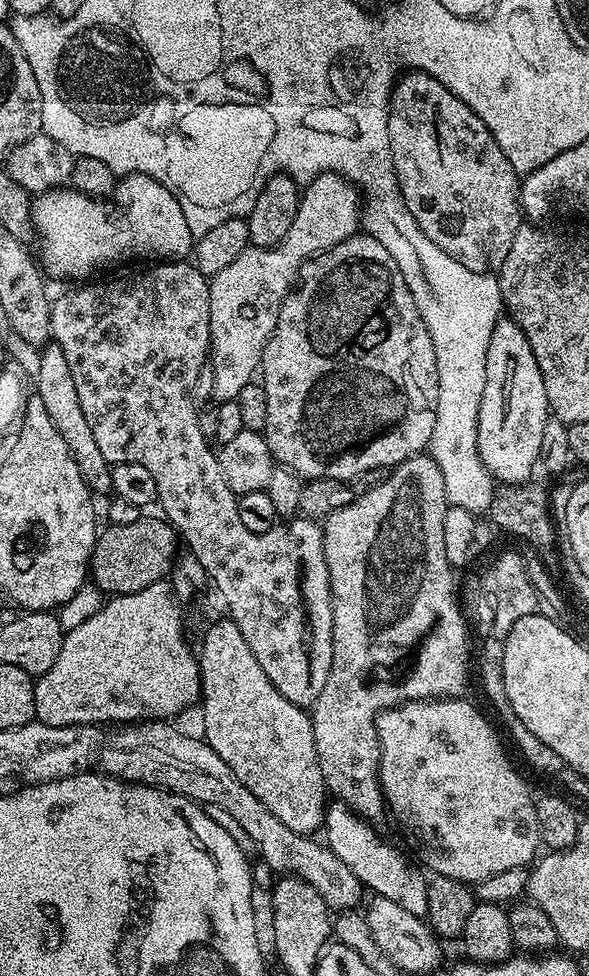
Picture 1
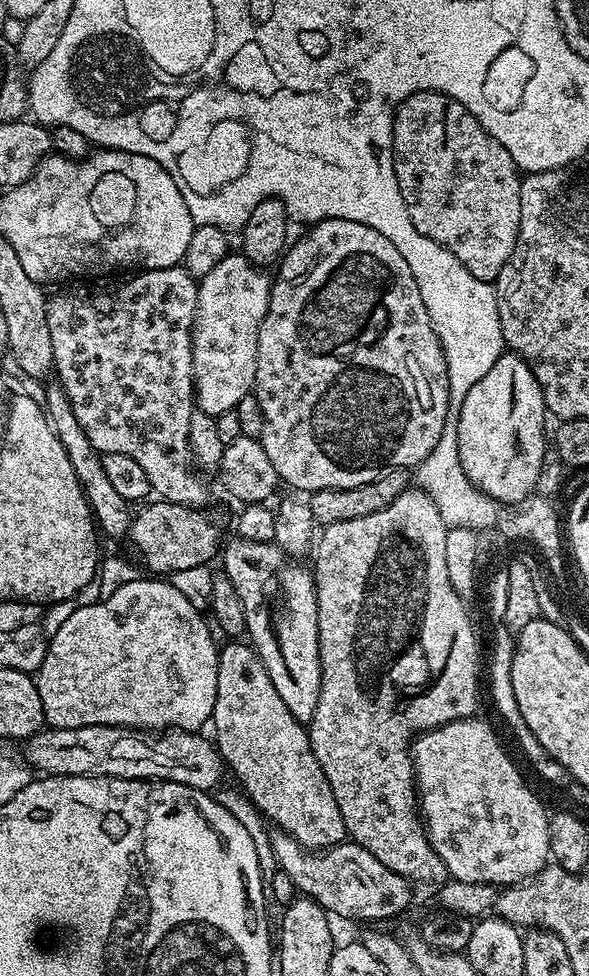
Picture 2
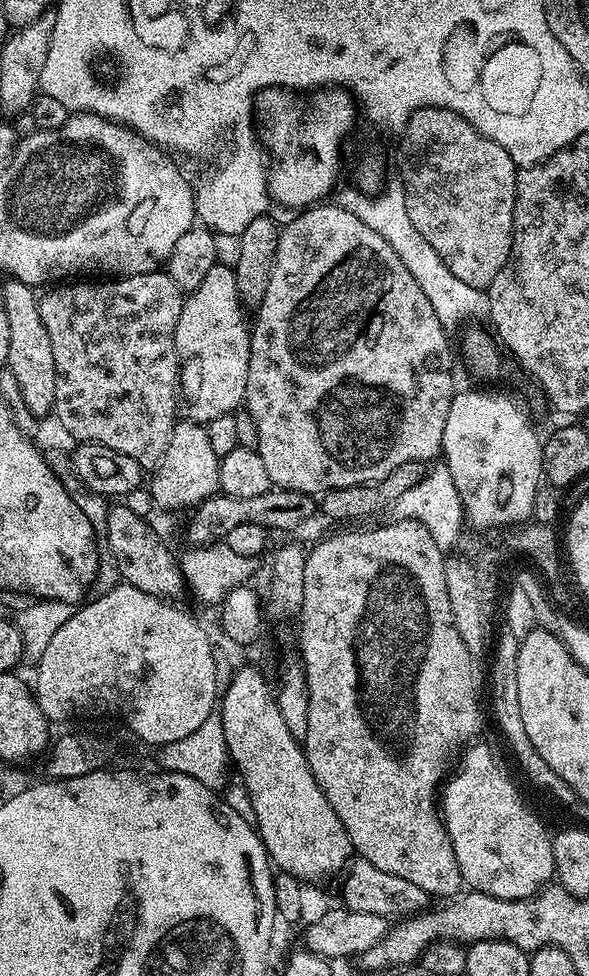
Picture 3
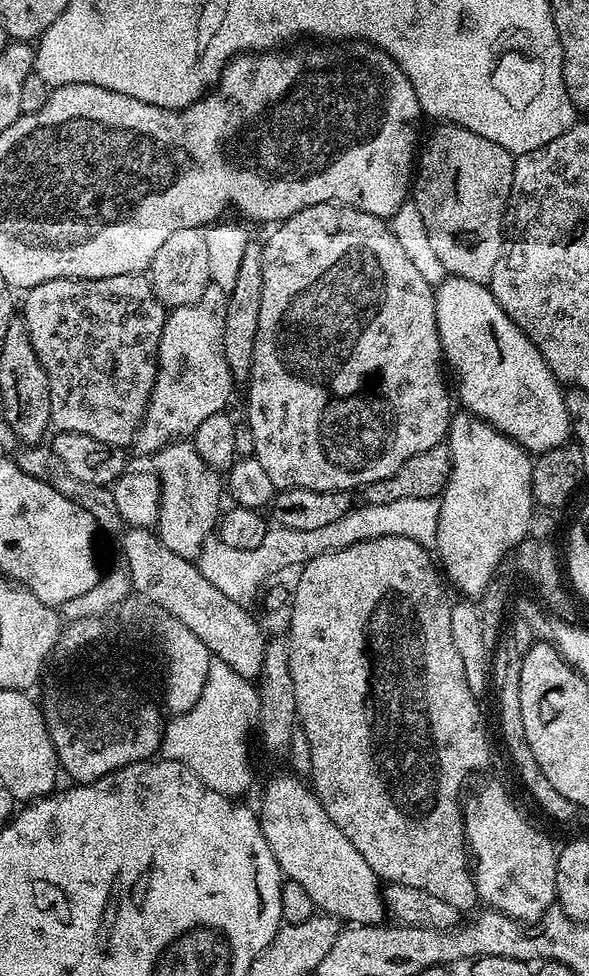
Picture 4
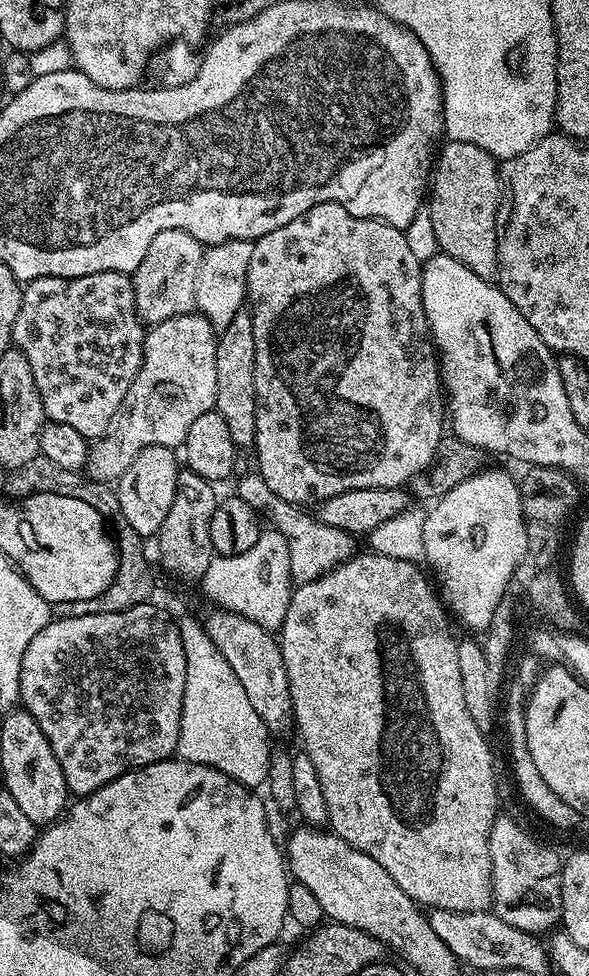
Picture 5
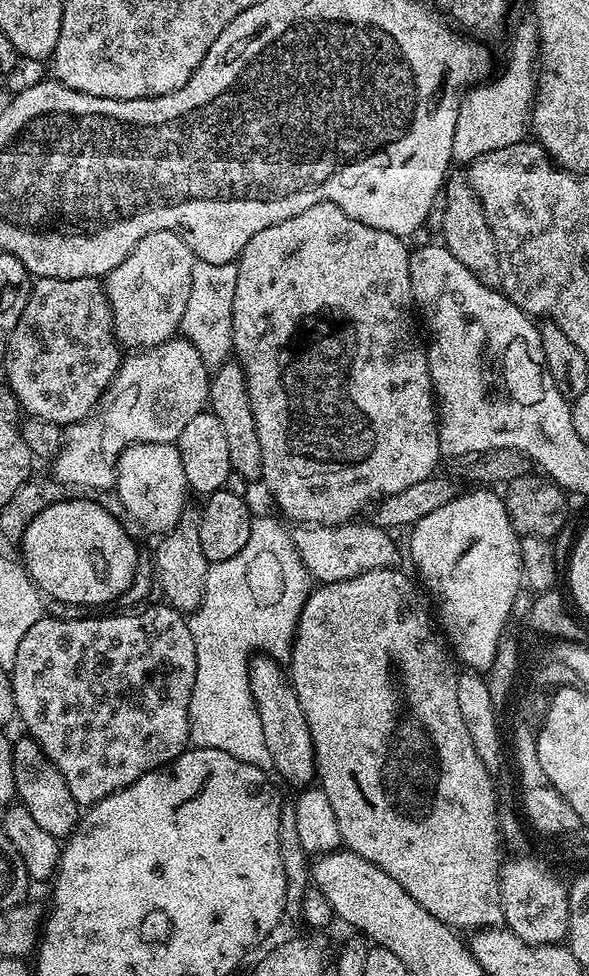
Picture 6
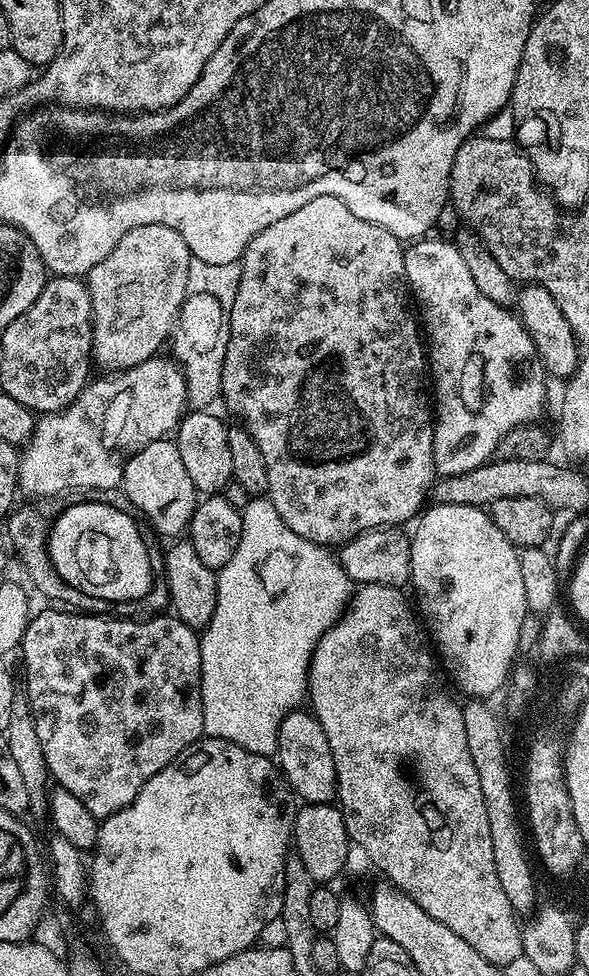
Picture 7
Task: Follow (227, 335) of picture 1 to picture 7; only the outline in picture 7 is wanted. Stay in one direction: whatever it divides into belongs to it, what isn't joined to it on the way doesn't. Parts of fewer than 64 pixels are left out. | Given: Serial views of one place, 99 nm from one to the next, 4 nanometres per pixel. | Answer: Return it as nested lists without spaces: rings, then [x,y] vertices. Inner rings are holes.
[[[157,354],[146,362],[138,362],[138,366],[104,374],[101,380],[93,379],[70,406],[60,412],[41,415],[31,438],[20,452],[16,475],[19,491],[23,495],[25,492],[25,497],[37,498],[62,494],[74,487],[121,487],[125,460],[150,442],[171,437],[189,407],[184,369],[175,359],[163,360],[162,357]]]

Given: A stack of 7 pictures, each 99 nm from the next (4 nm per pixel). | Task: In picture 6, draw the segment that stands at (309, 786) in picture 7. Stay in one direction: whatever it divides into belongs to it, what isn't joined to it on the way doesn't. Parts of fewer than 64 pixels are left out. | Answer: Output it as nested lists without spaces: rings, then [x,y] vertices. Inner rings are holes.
[[[263,654],[257,655],[248,665],[248,681],[256,709],[262,718],[262,735],[266,737],[266,746],[272,755],[275,775],[292,784],[308,786],[318,776],[316,750],[310,736],[310,726],[306,726],[306,714],[302,714],[302,706],[298,702],[298,694],[292,689],[289,673],[280,668],[283,668],[281,661]]]

